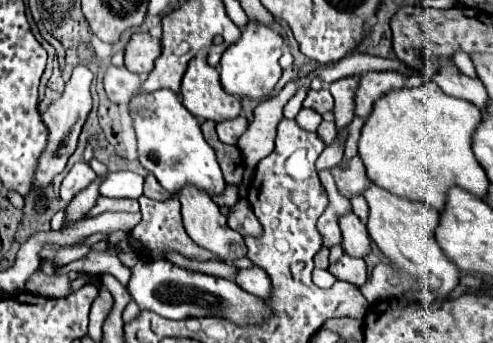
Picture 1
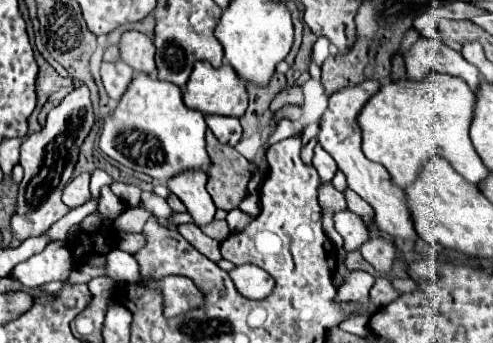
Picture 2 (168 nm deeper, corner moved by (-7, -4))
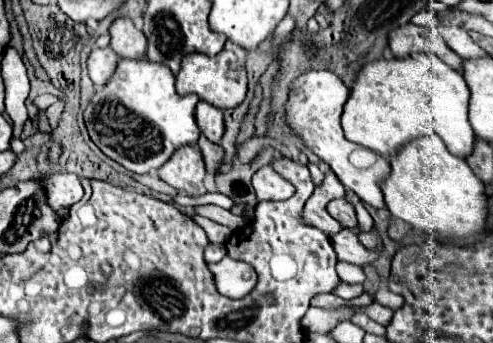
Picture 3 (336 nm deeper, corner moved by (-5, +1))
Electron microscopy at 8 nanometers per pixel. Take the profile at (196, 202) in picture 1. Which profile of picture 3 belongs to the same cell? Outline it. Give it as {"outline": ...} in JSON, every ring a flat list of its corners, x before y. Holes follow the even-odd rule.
{"outline":[[196,146,178,148,178,152,174,152,174,156,158,170,158,174,166,184,194,198,206,194,204,160]]}

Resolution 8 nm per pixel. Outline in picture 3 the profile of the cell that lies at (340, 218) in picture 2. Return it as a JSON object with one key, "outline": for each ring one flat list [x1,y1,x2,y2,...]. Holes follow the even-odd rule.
{"outline":[[344,198,340,200,332,200,326,208,330,212,332,218,336,218,340,222,342,228,354,228,358,226,358,220,356,220,356,212,354,212,354,206,350,202,346,202]]}

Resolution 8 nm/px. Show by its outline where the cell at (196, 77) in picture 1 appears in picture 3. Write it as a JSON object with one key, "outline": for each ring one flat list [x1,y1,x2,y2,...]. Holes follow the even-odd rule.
{"outline":[[222,50,220,54,216,54,214,58,206,56,206,54,188,54,182,60,182,68,176,76,176,92,180,96,186,94,196,94,200,96,204,102,216,106,216,108,236,108,238,104,244,102,246,98,246,70,242,66,238,66,236,62,236,54,230,50]]}

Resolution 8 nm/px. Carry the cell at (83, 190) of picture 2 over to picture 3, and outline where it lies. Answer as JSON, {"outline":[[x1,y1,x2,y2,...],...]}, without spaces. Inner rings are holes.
{"outline":[[70,172,60,174,46,174,42,180,46,192,48,192,48,204,58,210,60,206,72,206,84,196,84,188,80,184,80,178]]}

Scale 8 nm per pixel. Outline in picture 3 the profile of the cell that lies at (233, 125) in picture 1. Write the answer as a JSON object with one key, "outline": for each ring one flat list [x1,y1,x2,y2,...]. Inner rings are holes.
{"outline":[[200,100,196,106,196,124,210,142,218,142,224,136,224,112,216,106]]}

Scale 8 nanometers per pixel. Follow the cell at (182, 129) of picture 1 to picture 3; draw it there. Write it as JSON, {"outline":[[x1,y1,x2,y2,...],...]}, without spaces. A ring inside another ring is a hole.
{"outline":[[120,60,110,82,94,94,88,108,84,110,84,122,92,142,112,160,122,164,126,170,136,174,146,174,152,168,160,168,170,160,170,156,182,148,184,144,194,146,200,136,200,128,196,124,194,106,198,104,198,96,178,96,174,90,174,74,164,64,148,62,148,60]]}

